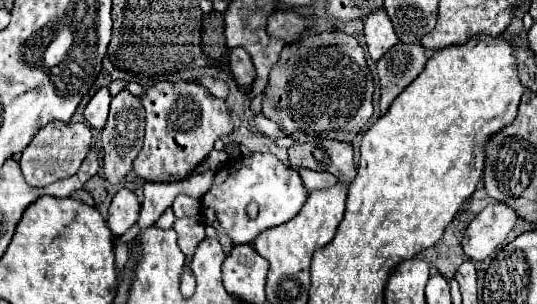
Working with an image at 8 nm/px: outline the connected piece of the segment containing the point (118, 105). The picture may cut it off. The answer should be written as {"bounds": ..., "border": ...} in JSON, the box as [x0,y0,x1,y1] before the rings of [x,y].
{"bounds":[102,88,146,184],"border":[[[124,88],[118,96],[112,98],[110,104],[110,116],[106,126],[102,128],[102,150],[104,150],[104,178],[110,184],[118,184],[130,170],[132,170],[132,160],[138,156],[142,148],[142,138],[144,138],[144,114],[146,110],[142,108],[142,102],[138,96],[134,96],[128,88]]]}

